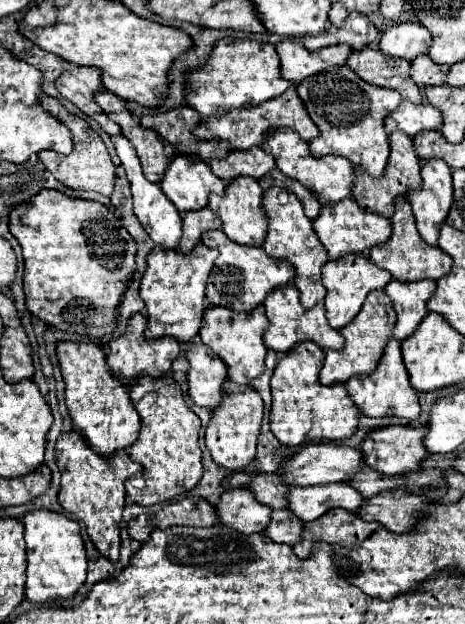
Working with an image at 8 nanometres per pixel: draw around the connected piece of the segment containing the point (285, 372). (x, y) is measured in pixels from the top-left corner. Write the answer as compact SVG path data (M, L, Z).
M302 341L290 353L280 357L274 367L270 387L272 387L272 409L270 409L270 431L282 445L296 447L304 441L340 441L348 439L358 429L358 407L350 399L344 385L322 385L318 373L322 369L324 351Z

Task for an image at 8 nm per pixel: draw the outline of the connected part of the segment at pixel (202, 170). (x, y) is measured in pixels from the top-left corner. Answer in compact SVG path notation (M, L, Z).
M176 155L166 167L160 187L176 209L186 213L206 207L210 193L222 195L226 183L220 177L214 177L208 163L194 161L194 157L186 155Z

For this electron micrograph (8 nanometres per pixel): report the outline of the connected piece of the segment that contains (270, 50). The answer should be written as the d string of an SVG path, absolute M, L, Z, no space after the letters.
M224 37L216 41L204 67L188 71L188 77L184 81L184 95L188 105L194 107L200 117L208 117L216 111L258 105L262 101L282 95L288 87L296 85L282 79L280 59L272 43Z

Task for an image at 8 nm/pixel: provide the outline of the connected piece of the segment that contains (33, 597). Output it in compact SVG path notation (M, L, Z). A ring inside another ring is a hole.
M34 509L24 517L24 537L28 545L26 567L26 597L34 603L46 603L50 599L70 599L86 581L86 551L76 521L62 513Z

